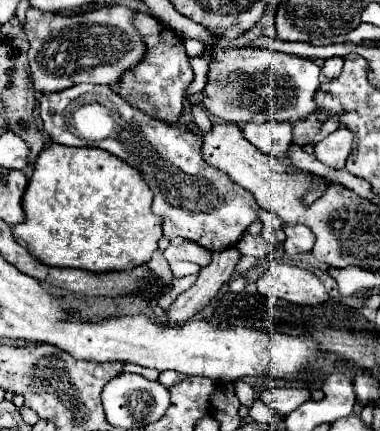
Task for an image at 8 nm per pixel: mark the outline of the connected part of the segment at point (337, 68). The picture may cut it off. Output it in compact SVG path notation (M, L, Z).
M328 58L322 66L322 74L326 80L334 80L338 78L342 72L342 58Z

